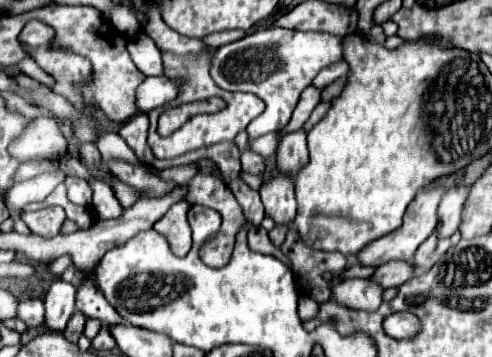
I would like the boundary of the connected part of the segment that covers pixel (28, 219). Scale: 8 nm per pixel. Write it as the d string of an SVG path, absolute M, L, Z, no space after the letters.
M47 207L33 213L23 213L27 227L43 237L53 237L61 231L61 225L65 221L65 211L61 207Z

